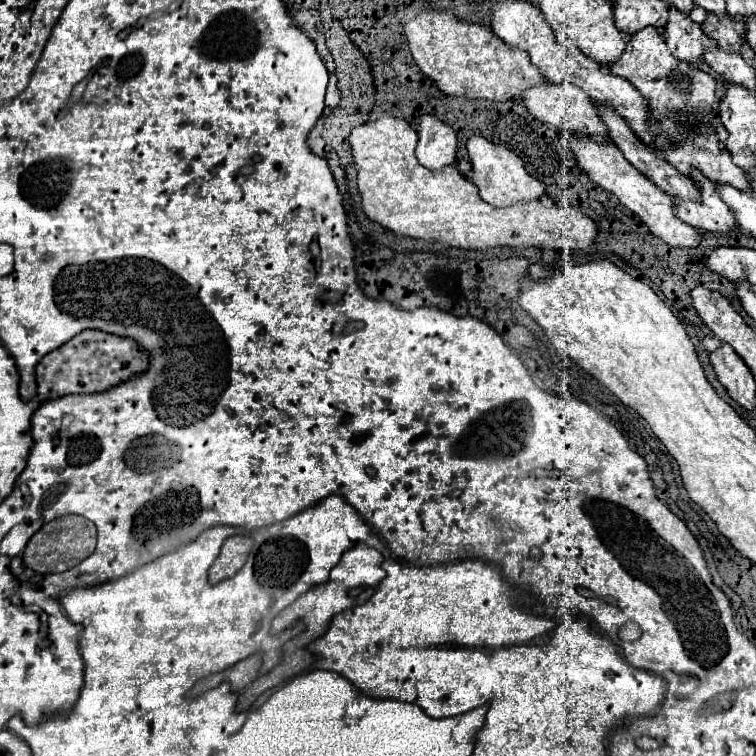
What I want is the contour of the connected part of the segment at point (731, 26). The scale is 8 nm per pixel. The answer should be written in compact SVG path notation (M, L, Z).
M708 13L708 19L704 21L702 29L710 39L714 39L720 45L720 49L726 49L726 51L738 51L746 35L744 23L732 21L730 17L718 19L714 17L714 13Z

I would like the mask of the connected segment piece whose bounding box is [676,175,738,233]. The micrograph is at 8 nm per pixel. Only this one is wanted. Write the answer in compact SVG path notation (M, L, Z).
M696 175L696 183L702 193L702 201L680 201L676 199L676 217L682 219L684 223L702 229L702 231L712 231L712 233L730 233L738 231L738 221L730 207L718 197L714 183L710 183L706 177Z

